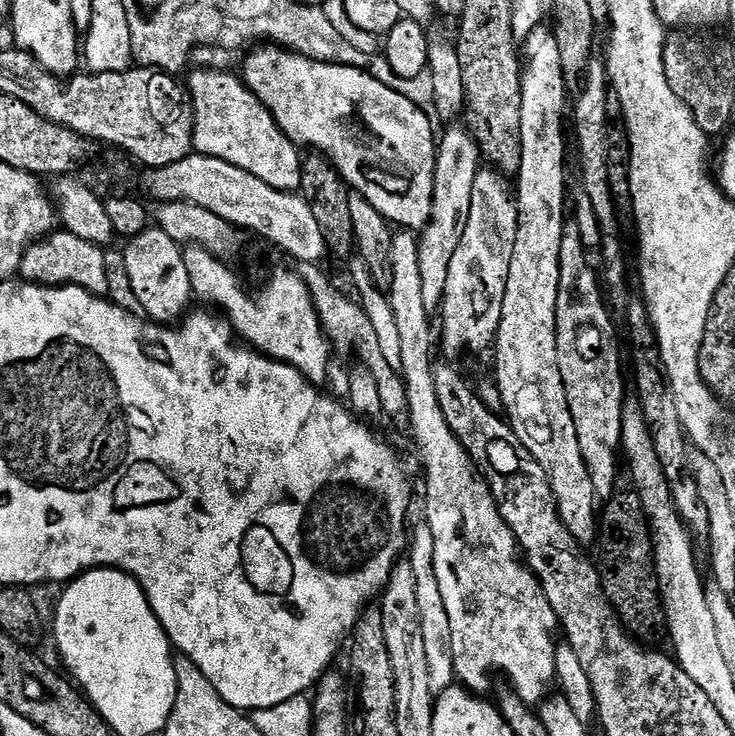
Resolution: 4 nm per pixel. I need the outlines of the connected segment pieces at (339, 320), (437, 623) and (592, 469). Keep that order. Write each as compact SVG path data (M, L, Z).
M299 263L296 268L299 276L306 282L307 288L311 290L312 301L315 302L316 312L319 314L319 322L323 327L324 336L329 340L331 349L340 354L348 353L350 348L356 352L359 358L357 361L370 370L370 374L378 383L378 394L381 395L385 415L388 418L405 417L408 413L408 399L406 398L403 377L383 357L383 351L381 351L381 345L379 345L372 321L368 318L362 305L353 299L351 301L332 284L327 274L321 270L319 265L310 263Z
M420 522L416 529L411 529L410 559L414 582L418 585L418 614L422 618L422 642L426 645L426 667L430 669L430 686L433 693L439 694L453 687L456 671L450 646L450 618L446 615L442 589L438 587L438 578L434 574L434 534L430 534L430 526L426 522Z
M575 230L565 231L560 247L560 281L556 307L558 370L566 386L566 402L574 418L578 446L597 497L612 492L616 484L616 456L621 451L624 374L620 370L620 348L616 345L613 315L606 305L601 285L596 285L585 241Z

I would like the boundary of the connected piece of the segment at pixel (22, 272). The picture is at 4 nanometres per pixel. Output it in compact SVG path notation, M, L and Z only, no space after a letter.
M57 230L28 247L20 263L19 275L29 284L46 284L49 288L73 284L86 290L91 296L107 297L108 260L104 254L106 252L103 247L76 238L65 230Z

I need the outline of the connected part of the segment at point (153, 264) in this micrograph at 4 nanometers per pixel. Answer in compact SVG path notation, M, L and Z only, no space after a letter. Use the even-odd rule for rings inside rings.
M149 226L127 241L124 248L124 272L132 287L132 296L140 303L139 311L149 321L165 326L184 319L193 303L190 274L186 274L184 248L170 238L159 226Z

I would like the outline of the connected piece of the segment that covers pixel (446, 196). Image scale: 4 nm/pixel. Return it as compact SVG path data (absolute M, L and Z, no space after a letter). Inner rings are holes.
M467 127L447 129L442 142L436 150L436 169L434 170L434 198L432 199L432 217L428 225L419 233L418 266L422 270L422 302L432 314L441 307L446 278L449 277L450 262L458 242L465 231L466 220L470 213L470 202L473 199L475 176L482 169L480 146L476 137Z

